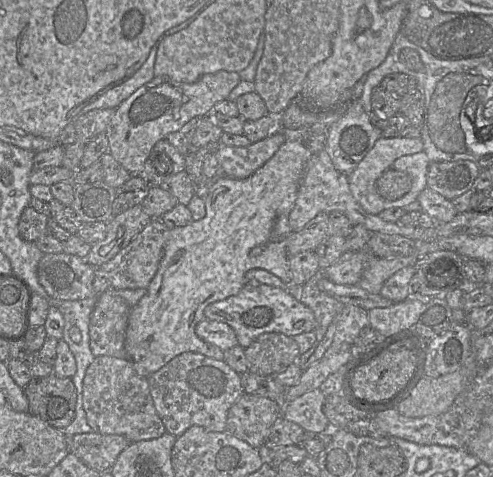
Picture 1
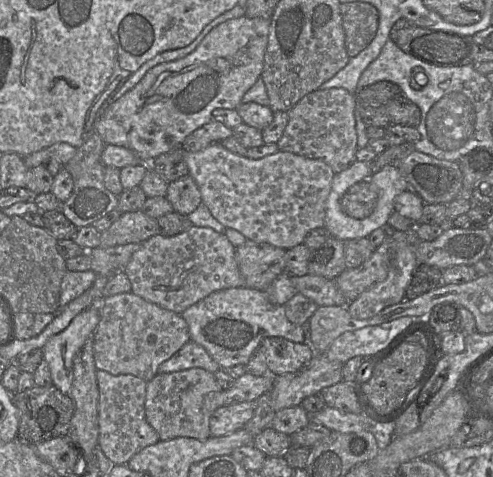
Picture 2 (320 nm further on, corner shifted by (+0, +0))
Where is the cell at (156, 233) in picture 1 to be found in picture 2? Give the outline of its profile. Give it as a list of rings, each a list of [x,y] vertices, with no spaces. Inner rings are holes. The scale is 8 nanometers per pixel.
[[[194,225],[180,234],[163,236],[159,233],[140,243],[123,272],[131,282],[132,293],[177,314],[211,293],[244,287],[235,247],[225,234]]]

